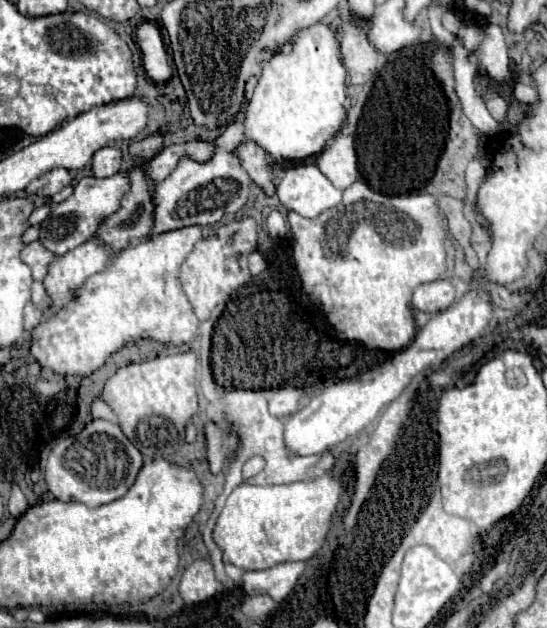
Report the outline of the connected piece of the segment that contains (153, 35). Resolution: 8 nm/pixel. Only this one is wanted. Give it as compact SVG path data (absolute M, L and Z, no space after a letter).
M142 21L136 27L134 39L142 53L142 67L146 71L146 77L156 85L168 83L172 77L172 69L168 65L168 53L164 49L158 23Z

